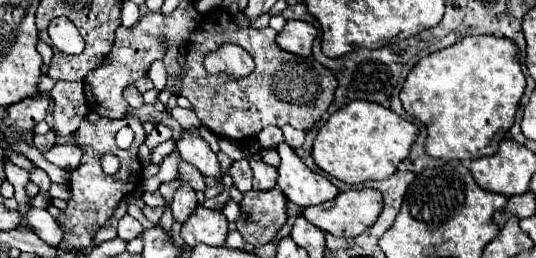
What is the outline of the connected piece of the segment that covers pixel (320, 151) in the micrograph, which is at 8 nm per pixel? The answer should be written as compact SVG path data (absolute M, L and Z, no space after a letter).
M357 100L329 116L315 138L313 160L329 176L347 184L385 180L409 156L417 134L419 128L393 110L387 110L381 104Z

